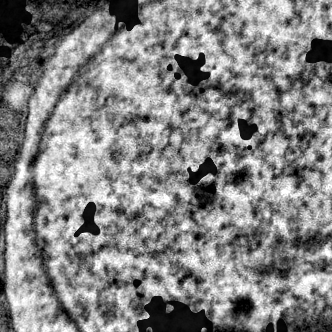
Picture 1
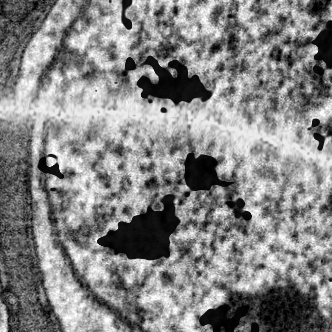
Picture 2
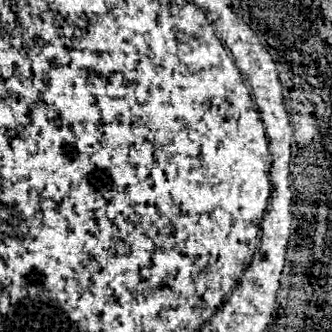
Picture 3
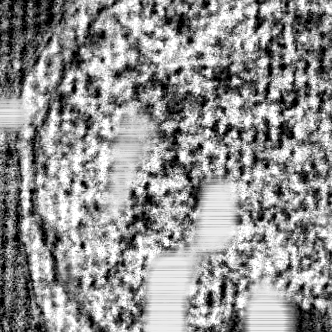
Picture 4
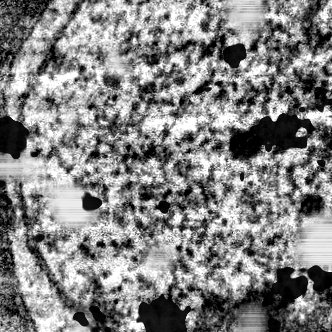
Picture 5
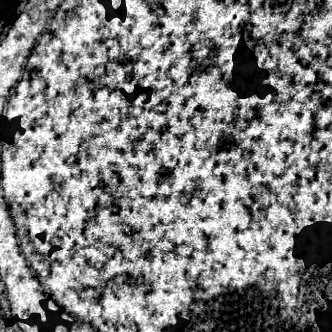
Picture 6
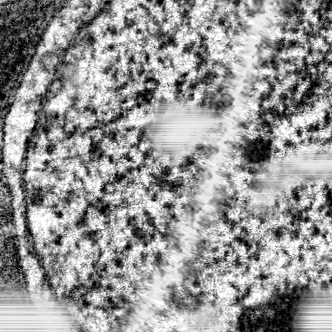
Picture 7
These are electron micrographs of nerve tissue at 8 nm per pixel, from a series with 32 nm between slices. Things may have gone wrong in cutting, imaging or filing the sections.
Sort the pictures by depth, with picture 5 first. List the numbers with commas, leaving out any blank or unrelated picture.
5, 2, 7, 6, 4, 1, 3

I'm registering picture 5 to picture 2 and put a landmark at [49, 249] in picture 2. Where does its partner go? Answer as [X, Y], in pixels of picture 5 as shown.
[25, 254]

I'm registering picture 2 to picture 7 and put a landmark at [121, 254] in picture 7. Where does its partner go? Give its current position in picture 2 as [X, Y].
[131, 202]

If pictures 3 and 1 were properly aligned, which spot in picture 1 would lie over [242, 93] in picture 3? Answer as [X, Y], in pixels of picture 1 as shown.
[87, 78]

